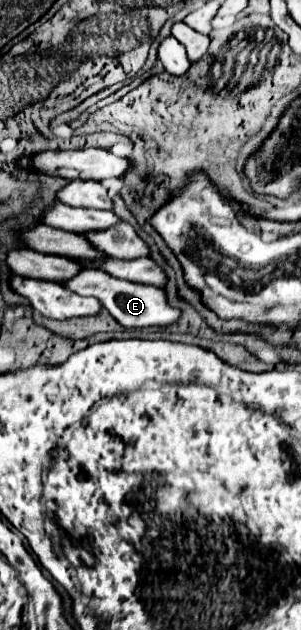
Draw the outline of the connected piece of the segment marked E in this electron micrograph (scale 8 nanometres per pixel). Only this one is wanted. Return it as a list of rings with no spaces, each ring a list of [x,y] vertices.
[[[85,269],[63,285],[67,289],[75,291],[77,295],[97,297],[103,303],[103,307],[123,327],[169,327],[169,325],[177,323],[183,315],[183,311],[179,307],[173,307],[169,303],[165,289],[159,289],[159,287],[153,287],[153,285],[141,285],[141,283],[133,283],[133,281],[125,281],[125,279],[117,279],[117,277],[107,275],[105,271]]]

